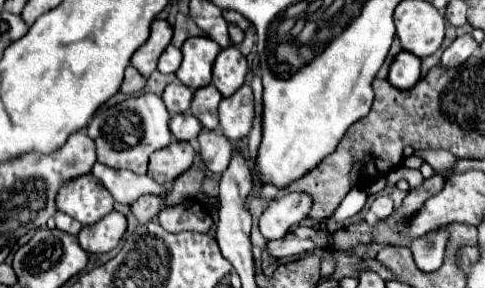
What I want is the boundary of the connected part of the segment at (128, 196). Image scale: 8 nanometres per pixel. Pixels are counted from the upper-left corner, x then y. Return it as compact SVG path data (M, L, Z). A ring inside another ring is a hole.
M96 162L92 166L92 174L98 180L102 180L106 190L120 204L132 204L134 200L138 200L138 196L144 196L144 194L164 196L168 192L162 184L152 182L148 176L138 176L130 170L116 170L116 168L110 168L100 162Z

